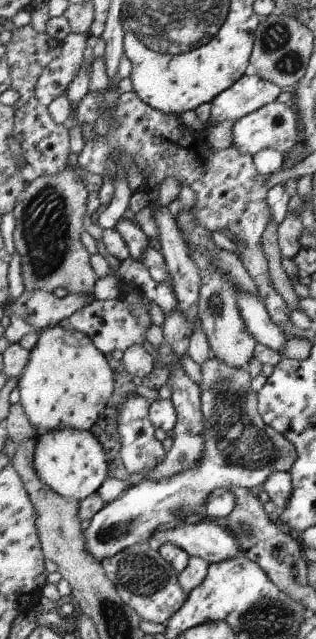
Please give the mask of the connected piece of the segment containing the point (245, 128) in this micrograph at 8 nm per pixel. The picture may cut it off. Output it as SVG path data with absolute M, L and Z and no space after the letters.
M269 103L233 127L233 144L239 151L255 156L259 151L277 149L286 154L299 139L297 113L285 103Z

